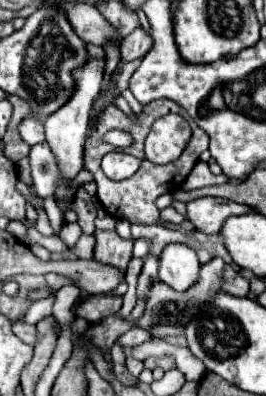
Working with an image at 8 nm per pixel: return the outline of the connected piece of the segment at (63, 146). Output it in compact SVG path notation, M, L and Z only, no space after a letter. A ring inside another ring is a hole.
M88 58L88 62L84 66L78 66L72 72L72 78L76 80L76 90L72 92L72 98L68 98L68 102L64 106L60 106L60 110L56 110L54 114L50 114L44 122L44 130L46 130L46 142L52 148L54 156L58 158L58 166L62 176L70 182L84 166L82 162L82 152L84 152L84 142L86 142L86 134L88 134L88 124L90 124L90 110L92 104L96 100L96 96L102 90L104 84L104 72L106 72L106 58Z

